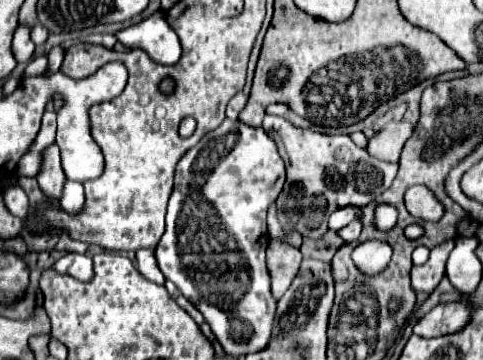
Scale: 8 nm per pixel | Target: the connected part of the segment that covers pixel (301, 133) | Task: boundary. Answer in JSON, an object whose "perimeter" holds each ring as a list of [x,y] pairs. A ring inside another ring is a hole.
{"perimeter":[[[271,119],[269,135],[277,141],[279,153],[285,159],[285,167],[287,167],[287,181],[283,191],[277,197],[277,205],[269,207],[271,239],[281,239],[293,247],[301,247],[301,235],[321,239],[329,231],[327,221],[333,211],[345,205],[359,205],[357,199],[363,199],[363,205],[375,201],[379,193],[383,193],[393,183],[397,175],[395,163],[399,161],[401,149],[407,137],[411,137],[411,133],[413,133],[413,123],[407,123],[407,121],[389,123],[369,140],[367,147],[369,153],[367,153],[359,149],[349,139],[349,135],[325,135],[311,129],[299,129],[289,121],[283,127],[283,123],[273,123]],[[279,223],[283,225],[283,229],[297,229],[301,235],[297,231],[285,233]]]}

